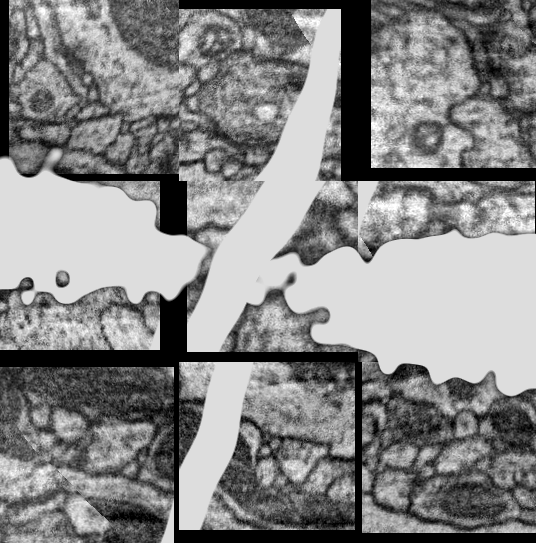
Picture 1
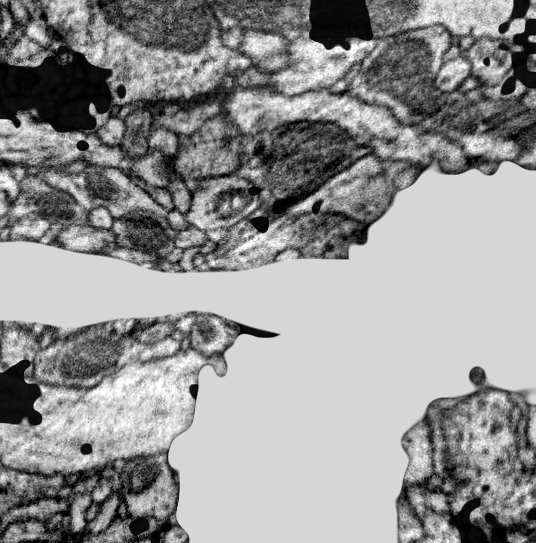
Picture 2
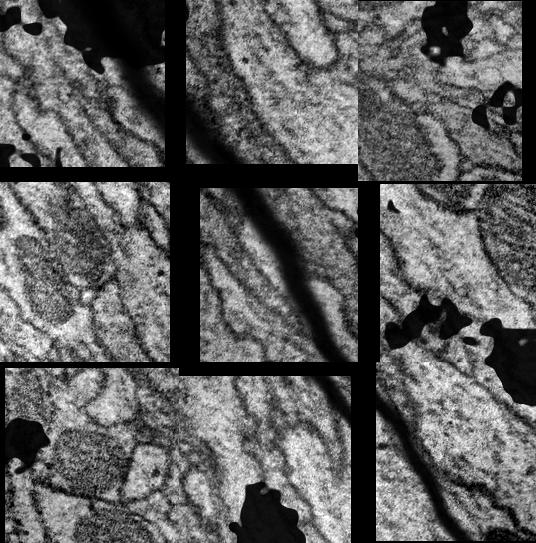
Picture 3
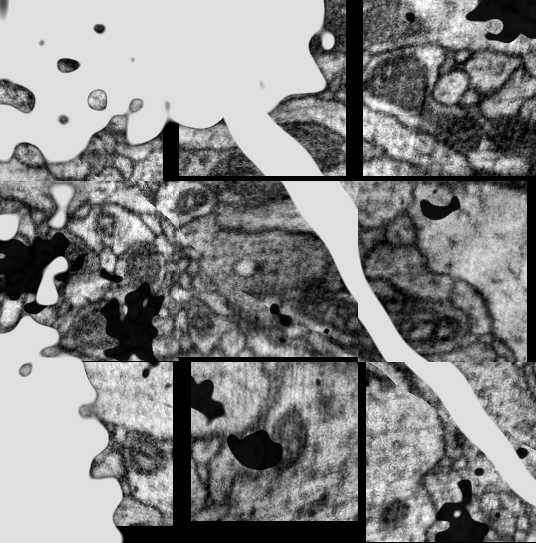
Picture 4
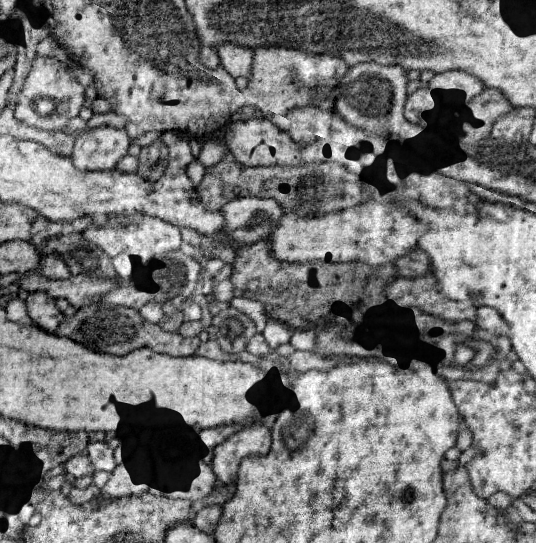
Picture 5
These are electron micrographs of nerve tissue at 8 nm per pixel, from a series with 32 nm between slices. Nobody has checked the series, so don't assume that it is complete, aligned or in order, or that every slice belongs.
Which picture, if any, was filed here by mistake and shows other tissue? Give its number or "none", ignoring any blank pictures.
3

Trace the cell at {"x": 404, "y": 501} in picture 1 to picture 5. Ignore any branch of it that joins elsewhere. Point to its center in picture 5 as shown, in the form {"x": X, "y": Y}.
{"x": 41, "y": 308}

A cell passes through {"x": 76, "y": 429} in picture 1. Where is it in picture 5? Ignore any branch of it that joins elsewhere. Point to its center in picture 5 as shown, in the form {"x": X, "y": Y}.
{"x": 238, "y": 60}

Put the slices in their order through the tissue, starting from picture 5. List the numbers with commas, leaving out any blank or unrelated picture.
5, 4, 2, 1

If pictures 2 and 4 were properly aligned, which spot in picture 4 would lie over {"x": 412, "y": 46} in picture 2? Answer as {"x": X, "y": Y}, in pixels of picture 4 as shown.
{"x": 407, "y": 60}

